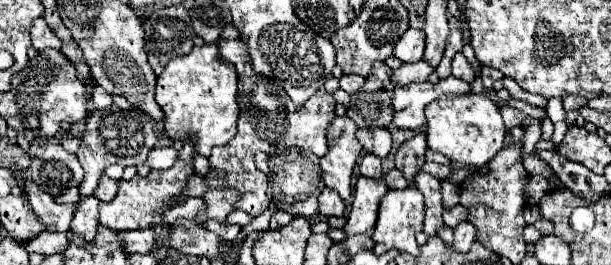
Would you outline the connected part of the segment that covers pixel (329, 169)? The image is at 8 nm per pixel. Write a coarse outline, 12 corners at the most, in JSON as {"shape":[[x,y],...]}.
{"shape":[[334,118],[322,180],[350,198],[352,168],[362,152],[358,126]]}

